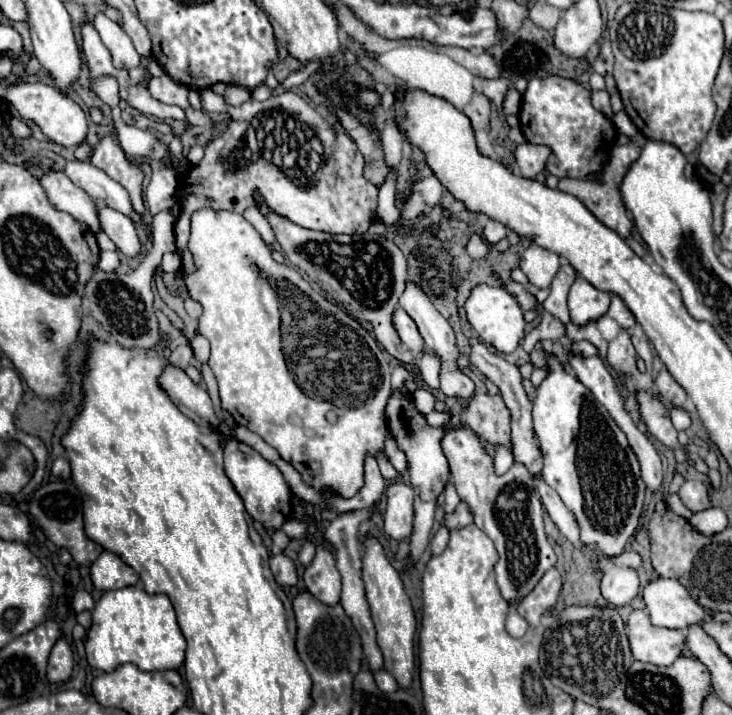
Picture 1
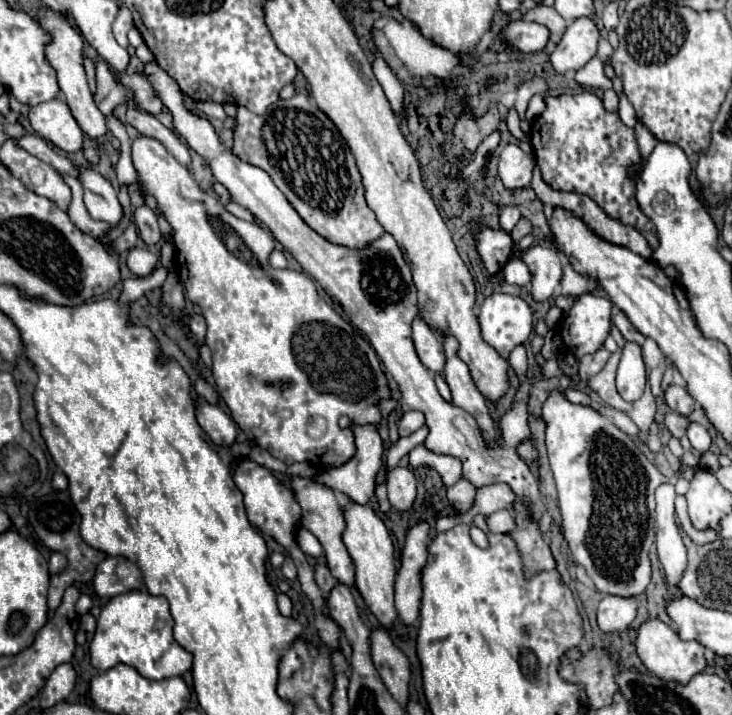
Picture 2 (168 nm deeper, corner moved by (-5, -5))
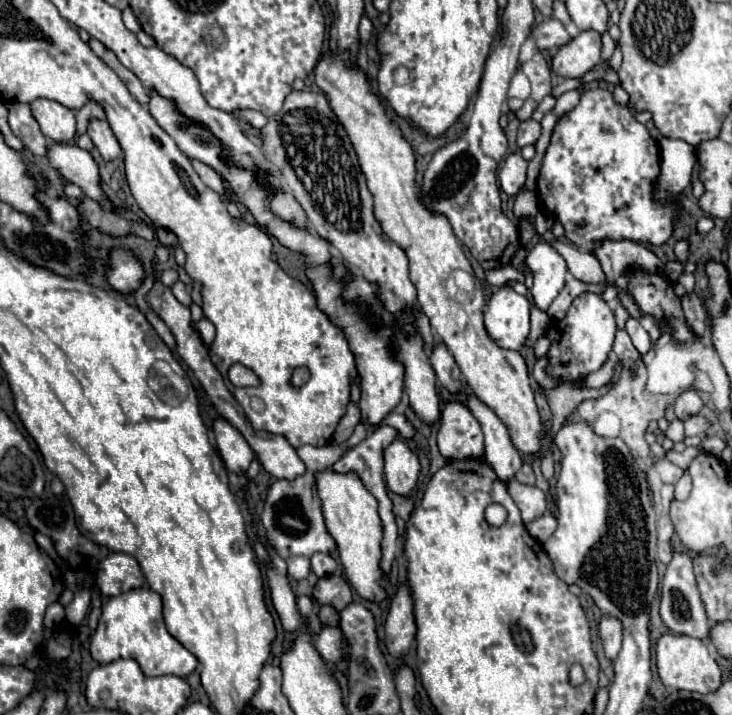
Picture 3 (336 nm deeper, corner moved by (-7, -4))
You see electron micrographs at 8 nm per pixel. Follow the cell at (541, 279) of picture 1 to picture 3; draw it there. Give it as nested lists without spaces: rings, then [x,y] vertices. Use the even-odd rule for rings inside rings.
[[[540,240],[526,256],[526,264],[534,276],[534,286],[530,290],[534,304],[540,310],[548,310],[550,302],[564,288],[564,258],[544,240]]]

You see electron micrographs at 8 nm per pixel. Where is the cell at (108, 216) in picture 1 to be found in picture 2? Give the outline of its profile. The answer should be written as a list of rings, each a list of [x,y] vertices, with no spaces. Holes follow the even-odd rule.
[[[94,169],[80,173],[80,183],[84,187],[84,205],[92,219],[108,223],[116,229],[124,217],[124,209],[118,201],[114,187]]]

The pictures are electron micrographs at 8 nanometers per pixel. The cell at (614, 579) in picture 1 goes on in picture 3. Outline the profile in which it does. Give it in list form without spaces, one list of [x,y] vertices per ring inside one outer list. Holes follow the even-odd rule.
[[[602,616],[600,622],[600,638],[604,646],[604,654],[608,660],[616,660],[620,646],[622,646],[622,624],[616,618]]]

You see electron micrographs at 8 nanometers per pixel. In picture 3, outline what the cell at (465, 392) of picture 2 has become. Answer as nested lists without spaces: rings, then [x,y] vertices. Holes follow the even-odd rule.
[[[476,396],[468,398],[468,408],[476,416],[476,420],[480,422],[484,438],[486,438],[486,442],[484,442],[486,444],[484,458],[492,464],[492,468],[496,470],[500,480],[504,480],[504,482],[512,480],[516,476],[516,472],[522,468],[522,456],[512,446],[506,426]]]

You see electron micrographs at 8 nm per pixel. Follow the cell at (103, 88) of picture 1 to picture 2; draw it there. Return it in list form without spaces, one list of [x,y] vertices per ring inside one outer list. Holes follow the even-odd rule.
[[[130,105],[130,107],[126,109],[126,121],[128,121],[132,127],[136,127],[142,135],[154,137],[154,139],[158,139],[162,145],[166,145],[166,149],[168,149],[182,165],[186,165],[186,167],[190,165],[190,153],[188,153],[186,145],[182,145],[180,139],[178,139],[170,129],[166,129],[156,117],[152,117],[150,113],[144,113],[144,111],[136,109],[134,105]]]

